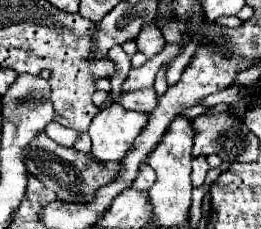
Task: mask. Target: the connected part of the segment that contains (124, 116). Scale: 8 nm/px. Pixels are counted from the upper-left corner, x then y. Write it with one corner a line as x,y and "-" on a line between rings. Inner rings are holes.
112,104
104,110
100,110
92,124
90,124
90,138
92,138
92,156
98,160
122,160
124,154
128,152
130,144
136,140
136,136
140,134
140,130
146,126
148,116
144,112
136,112
136,110
126,110
120,104

